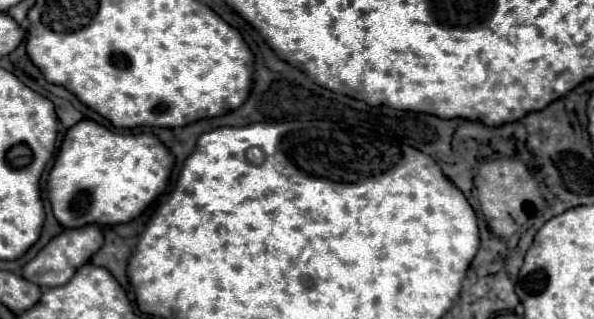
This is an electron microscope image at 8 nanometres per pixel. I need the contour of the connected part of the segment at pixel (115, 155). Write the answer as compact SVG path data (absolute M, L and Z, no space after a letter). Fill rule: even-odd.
M80 120L66 132L48 176L48 198L54 216L64 228L130 222L164 192L172 166L170 150L152 132L118 134L94 120Z

